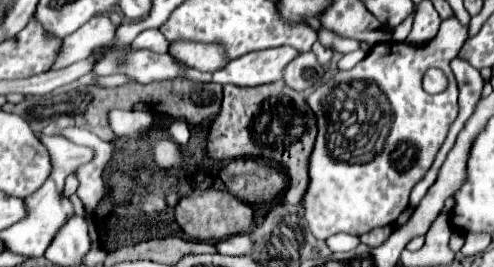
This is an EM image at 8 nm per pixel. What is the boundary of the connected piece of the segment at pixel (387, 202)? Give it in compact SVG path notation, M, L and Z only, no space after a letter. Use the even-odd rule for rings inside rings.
M456 16L446 18L442 20L436 38L426 46L418 48L406 42L384 42L374 46L352 70L338 72L330 82L324 82L306 98L318 118L318 138L310 156L310 188L302 204L306 208L304 216L308 226L318 240L326 240L338 232L362 236L372 228L390 226L408 206L412 188L430 170L452 122L458 116L459 88L450 62L456 58L466 38L468 26L462 26ZM428 68L440 68L448 78L448 88L436 96L430 96L422 88L422 74Z

